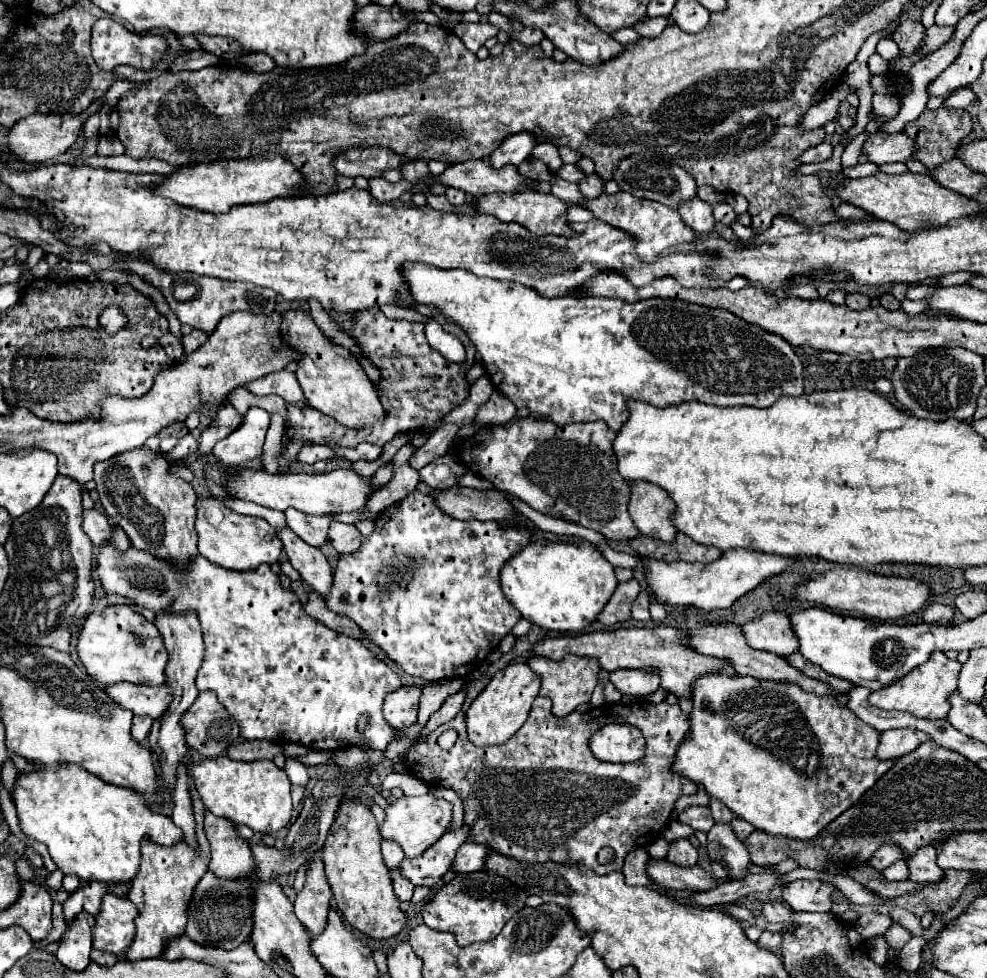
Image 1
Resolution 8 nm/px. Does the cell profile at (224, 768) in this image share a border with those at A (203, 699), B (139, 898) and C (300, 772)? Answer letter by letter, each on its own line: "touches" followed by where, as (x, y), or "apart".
A: touches (214, 757)
B: touches (196, 791)
C: touches (287, 776)

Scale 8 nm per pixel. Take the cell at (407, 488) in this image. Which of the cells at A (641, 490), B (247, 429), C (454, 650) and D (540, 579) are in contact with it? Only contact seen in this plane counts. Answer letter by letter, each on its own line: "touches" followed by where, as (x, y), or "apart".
A: apart
B: apart
C: touches (394, 503)
D: apart

